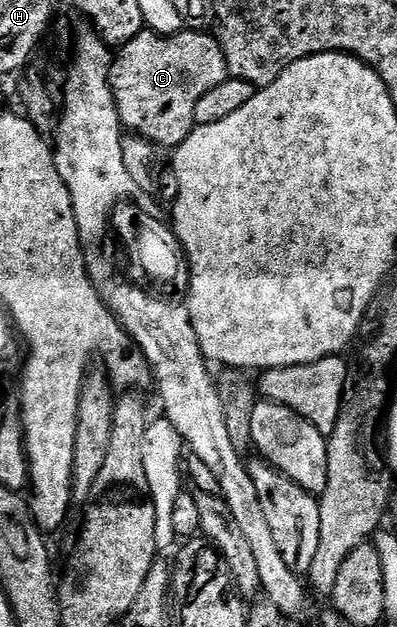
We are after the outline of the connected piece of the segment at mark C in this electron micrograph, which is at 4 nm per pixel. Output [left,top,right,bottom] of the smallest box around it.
[109,30,228,150]

